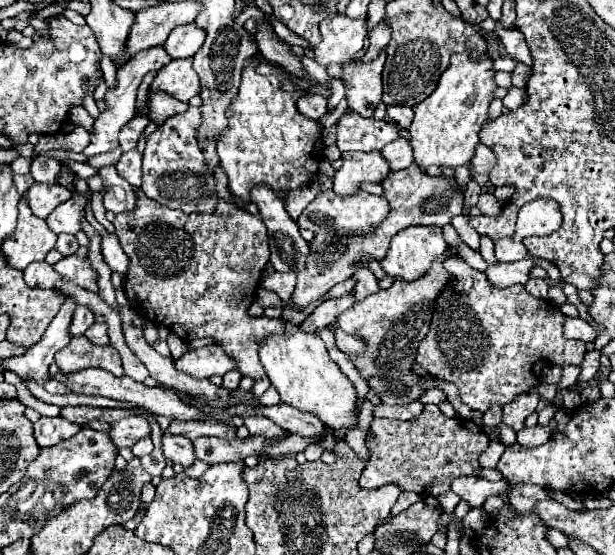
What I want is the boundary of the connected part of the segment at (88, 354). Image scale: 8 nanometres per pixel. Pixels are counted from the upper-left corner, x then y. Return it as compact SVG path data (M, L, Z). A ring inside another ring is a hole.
M75 337L67 347L55 353L55 363L59 365L61 373L75 373L87 367L101 367L115 377L123 375L121 359L119 353L109 345L109 347L99 347L93 345L87 337Z

